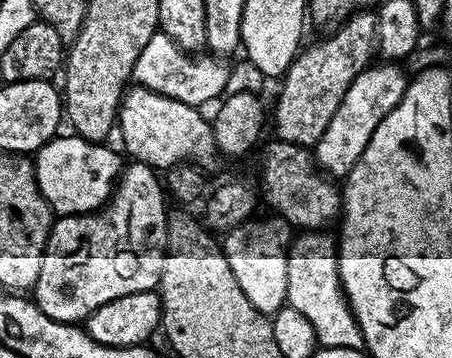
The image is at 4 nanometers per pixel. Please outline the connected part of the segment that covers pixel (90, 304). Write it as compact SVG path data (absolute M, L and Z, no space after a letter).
M129 161L112 197L99 210L57 217L48 231L42 269L34 287L36 307L59 322L80 324L102 304L118 300L118 296L156 290L162 276L168 223L164 200L166 191L157 171L141 162Z

